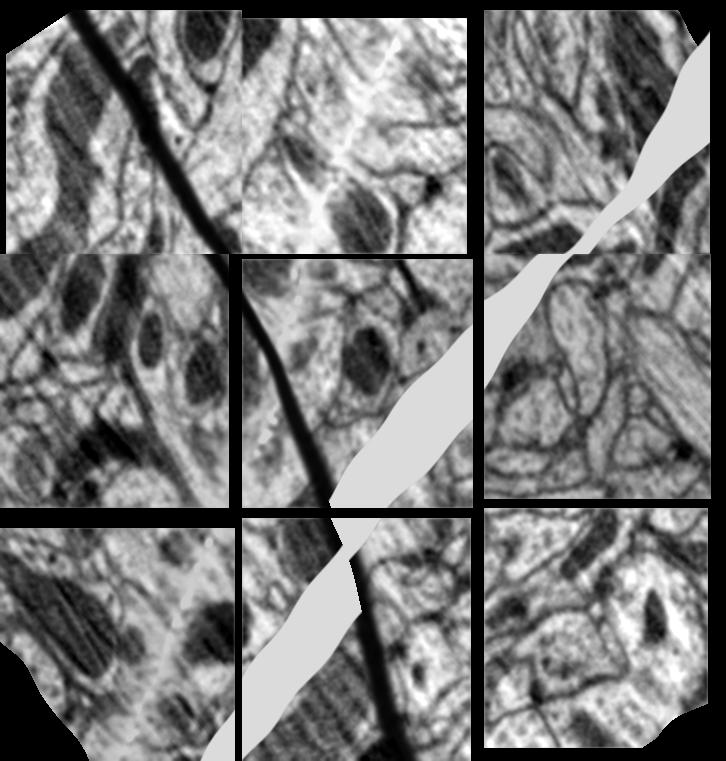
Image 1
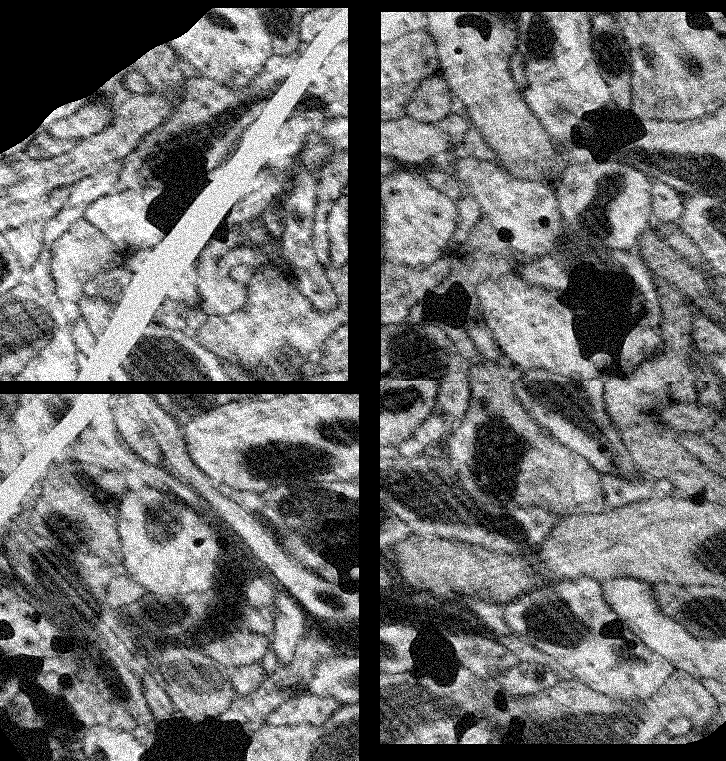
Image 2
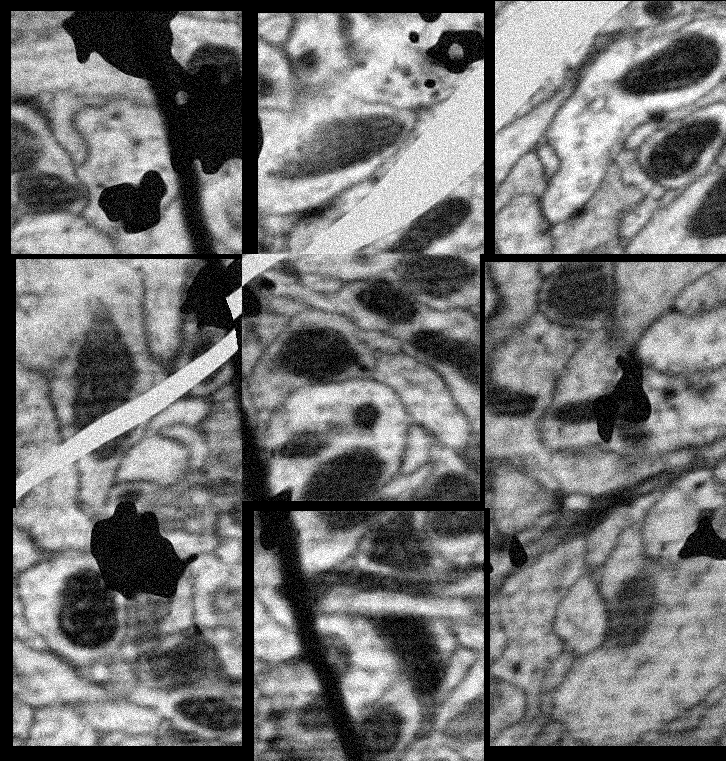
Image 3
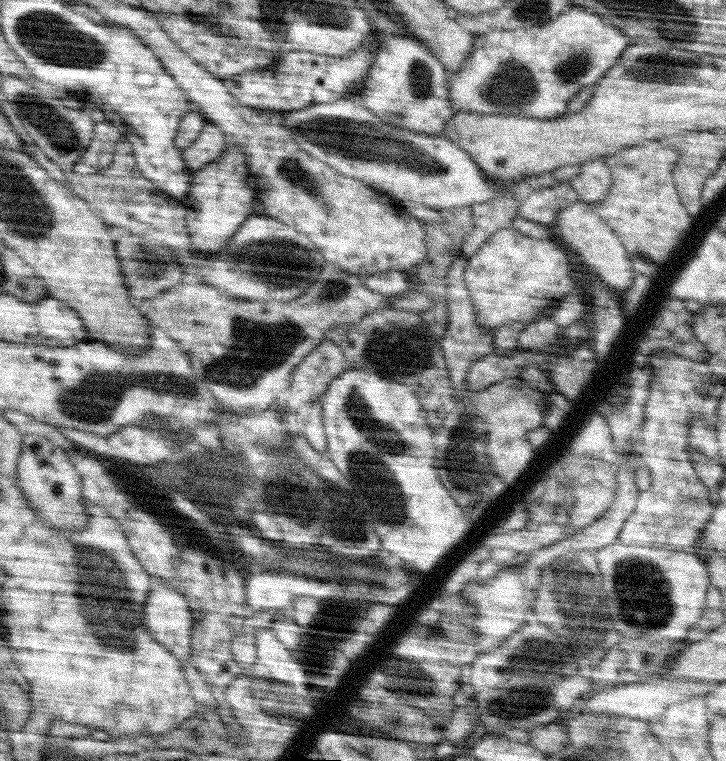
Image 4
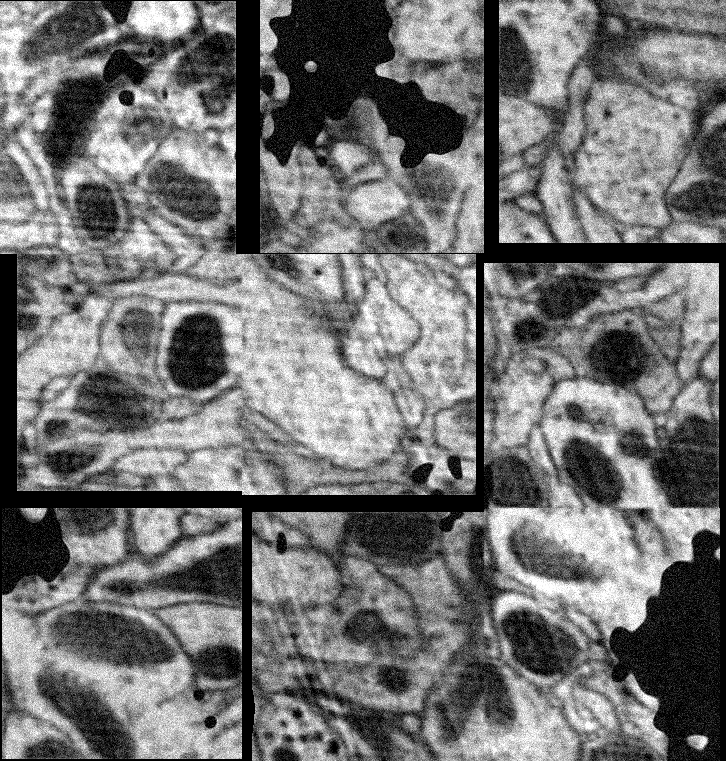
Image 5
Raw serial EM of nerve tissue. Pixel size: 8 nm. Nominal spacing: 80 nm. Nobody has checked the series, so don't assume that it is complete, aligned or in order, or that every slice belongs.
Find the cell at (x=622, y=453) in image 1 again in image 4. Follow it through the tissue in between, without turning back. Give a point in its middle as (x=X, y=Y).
(x=592, y=185)

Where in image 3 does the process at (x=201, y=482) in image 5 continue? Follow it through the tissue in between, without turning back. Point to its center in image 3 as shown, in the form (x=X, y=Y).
(x=57, y=740)

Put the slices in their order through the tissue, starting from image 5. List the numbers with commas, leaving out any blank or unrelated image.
5, 3, 4, 2, 1

